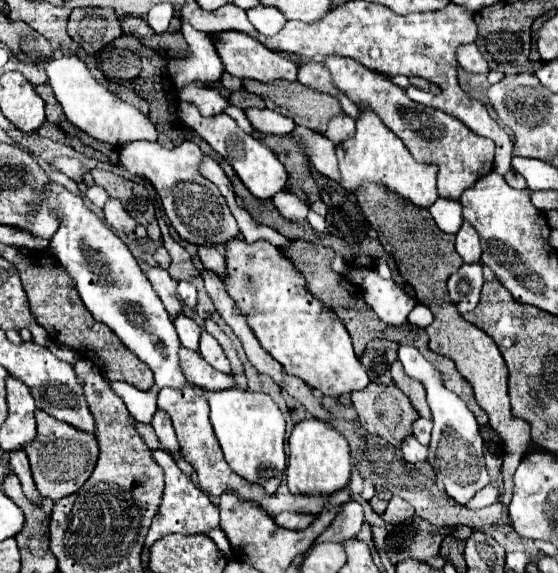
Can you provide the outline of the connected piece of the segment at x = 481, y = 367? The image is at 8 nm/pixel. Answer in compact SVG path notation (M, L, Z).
M363 184L357 192L357 202L369 220L369 224L377 230L379 242L383 248L395 258L397 268L401 276L413 286L415 298L419 304L425 304L435 320L425 330L429 334L429 348L435 354L449 356L457 370L467 378L467 382L475 390L475 398L479 406L487 412L491 428L499 434L505 450L503 458L503 494L499 502L503 504L503 520L509 524L507 506L513 496L513 472L517 470L517 464L523 460L523 454L527 452L531 444L529 436L529 424L525 420L511 418L511 404L509 404L509 392L507 392L507 364L497 348L497 344L479 328L465 322L461 314L457 312L455 304L449 300L447 292L447 278L459 270L463 260L455 252L455 234L445 234L437 228L437 224L431 220L431 214L425 208L417 208L409 200L397 196L395 192L389 192L387 188L381 188L379 184Z

